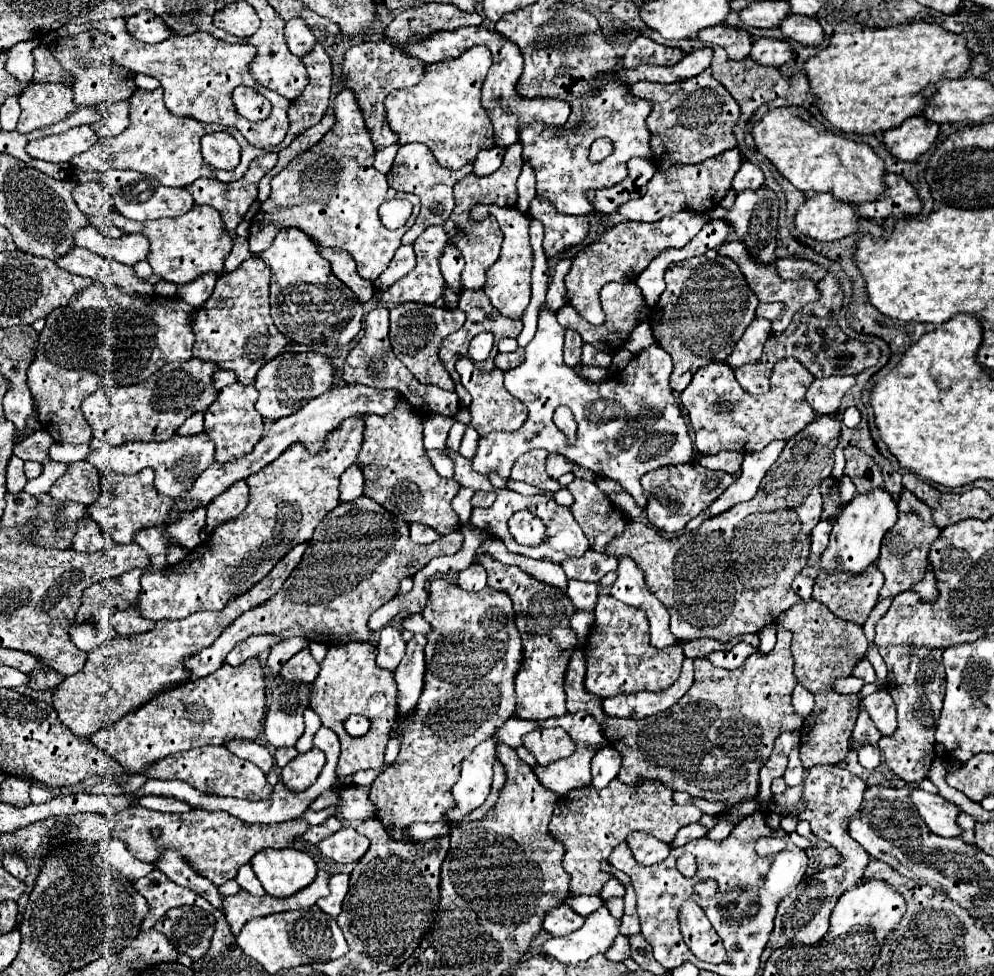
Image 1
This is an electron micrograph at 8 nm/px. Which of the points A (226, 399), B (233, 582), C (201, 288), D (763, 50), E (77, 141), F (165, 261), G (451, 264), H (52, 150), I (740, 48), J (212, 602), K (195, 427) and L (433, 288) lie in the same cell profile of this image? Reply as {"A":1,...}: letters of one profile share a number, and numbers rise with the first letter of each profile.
{"A":1,"B":2,"C":3,"D":4,"E":5,"F":6,"G":7,"H":5,"I":8,"J":2,"K":9,"L":10}

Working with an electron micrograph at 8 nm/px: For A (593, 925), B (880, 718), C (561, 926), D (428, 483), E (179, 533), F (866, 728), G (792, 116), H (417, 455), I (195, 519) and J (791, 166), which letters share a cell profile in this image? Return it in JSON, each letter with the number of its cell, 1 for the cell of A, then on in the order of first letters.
{"A":1,"B":2,"C":3,"D":4,"E":5,"F":6,"G":7,"H":4,"I":5,"J":7}

